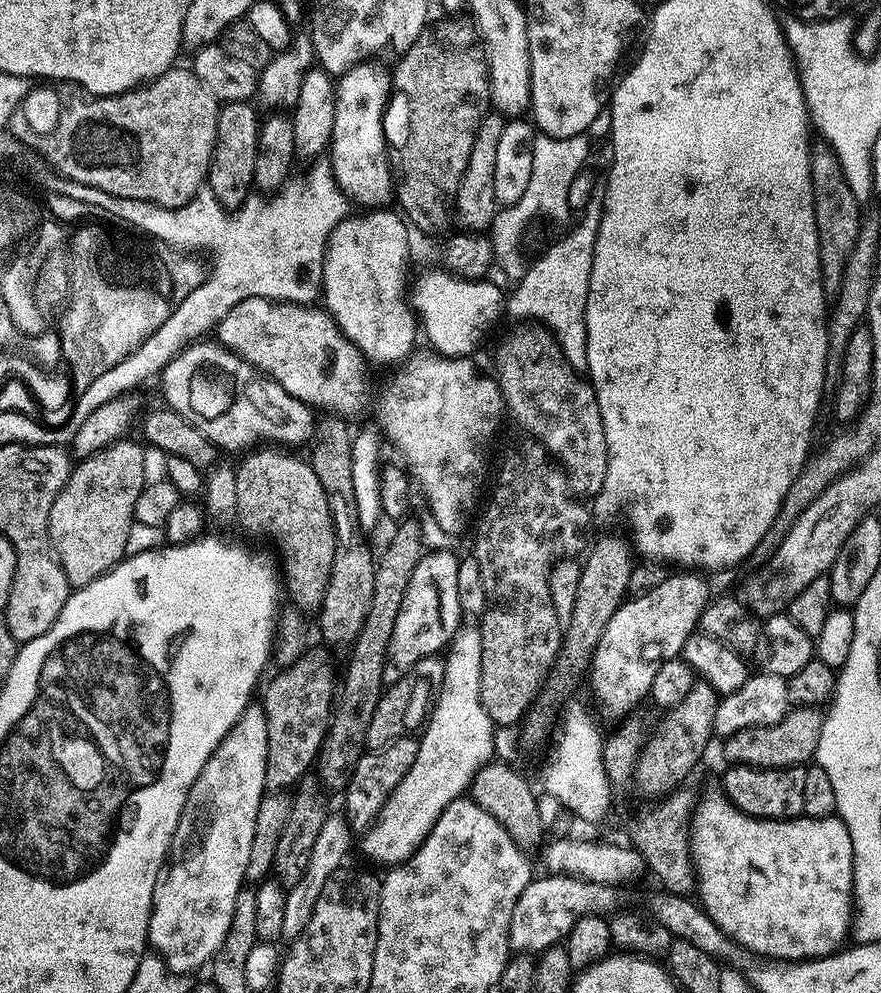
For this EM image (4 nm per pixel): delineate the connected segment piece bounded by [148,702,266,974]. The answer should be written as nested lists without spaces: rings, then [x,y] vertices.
[[[253,702],[214,750],[206,766],[202,766],[176,827],[166,879],[157,887],[152,899],[148,943],[153,949],[156,947],[155,955],[163,960],[169,973],[192,972],[203,964],[205,967],[230,930],[236,899],[246,884],[246,862],[250,858],[250,846],[254,843],[254,818],[258,818],[258,806],[266,794],[265,778],[266,714],[259,703]]]

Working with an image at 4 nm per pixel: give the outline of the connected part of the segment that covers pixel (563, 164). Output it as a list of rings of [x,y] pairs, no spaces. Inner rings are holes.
[[[538,134],[534,138],[534,167],[530,173],[530,183],[522,193],[518,202],[503,205],[492,219],[490,239],[493,246],[493,258],[497,269],[517,284],[528,272],[530,255],[524,249],[524,239],[528,236],[528,227],[535,220],[553,220],[560,224],[570,216],[568,199],[570,198],[570,182],[579,172],[585,171],[588,160],[587,135],[570,138],[554,138]]]

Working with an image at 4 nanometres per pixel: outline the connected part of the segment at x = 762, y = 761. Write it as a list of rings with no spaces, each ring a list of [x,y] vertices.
[[[816,706],[793,707],[781,720],[760,728],[743,728],[723,741],[724,756],[732,764],[750,764],[754,768],[794,768],[815,757],[818,734],[822,734],[824,716]]]

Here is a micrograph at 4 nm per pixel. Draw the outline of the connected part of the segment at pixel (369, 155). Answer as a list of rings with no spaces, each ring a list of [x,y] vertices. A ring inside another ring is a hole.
[[[363,64],[339,77],[336,85],[330,163],[332,175],[335,176],[337,184],[349,199],[356,198],[360,203],[366,204],[365,207],[380,210],[391,205],[394,200],[392,172],[389,168],[388,150],[384,142],[384,109],[388,106],[392,81],[387,71],[384,73],[378,68],[370,67],[372,66]]]

